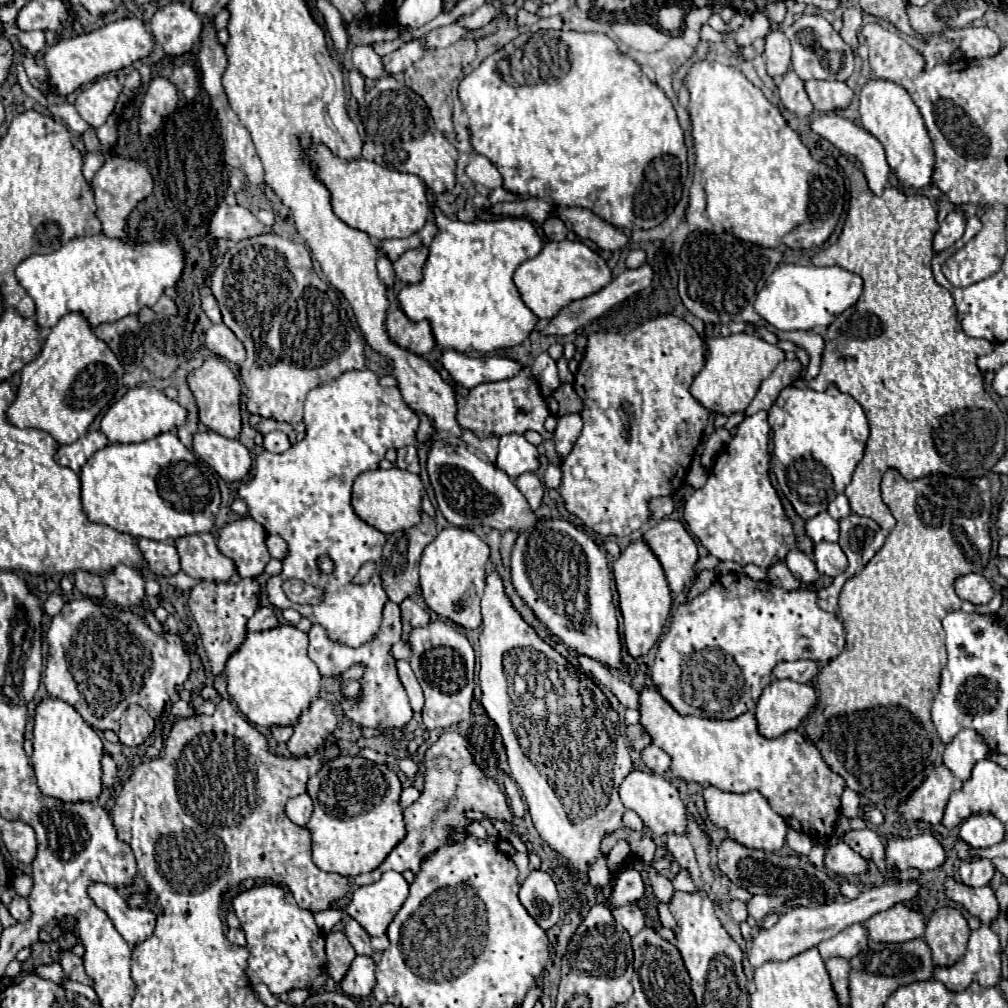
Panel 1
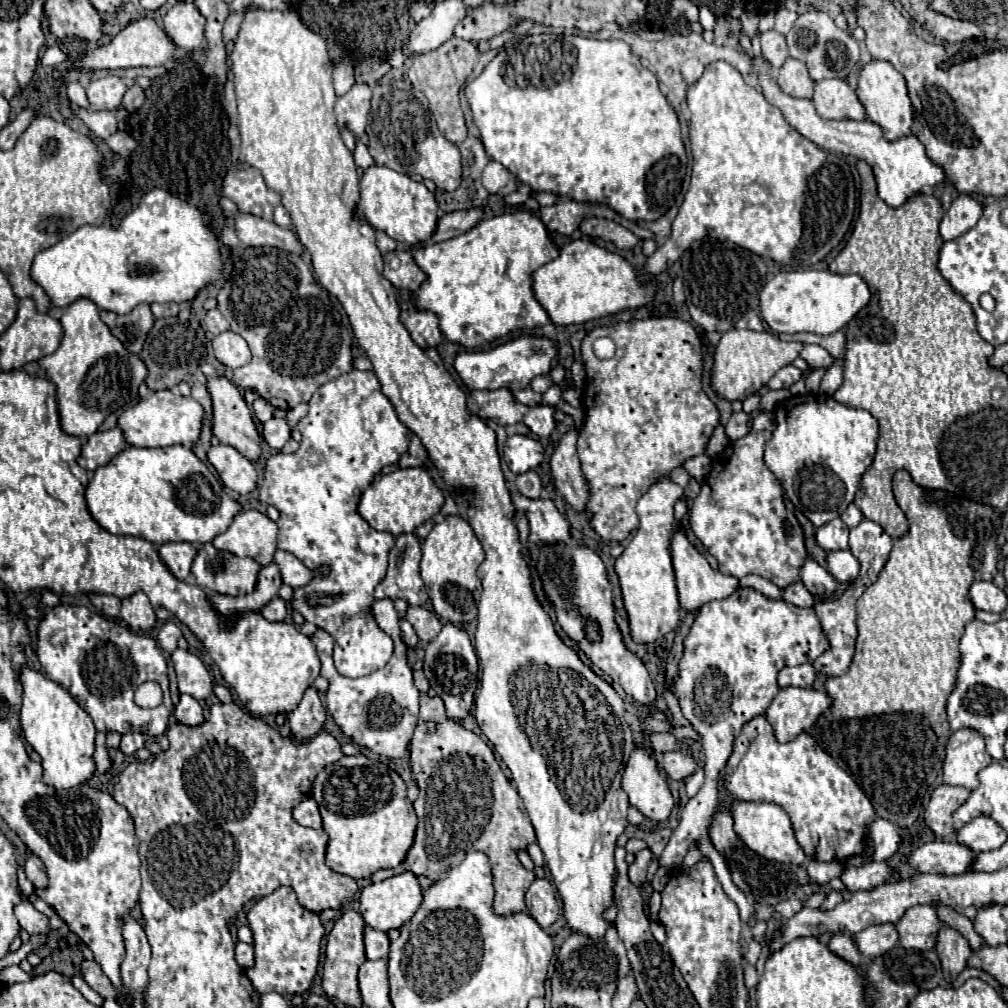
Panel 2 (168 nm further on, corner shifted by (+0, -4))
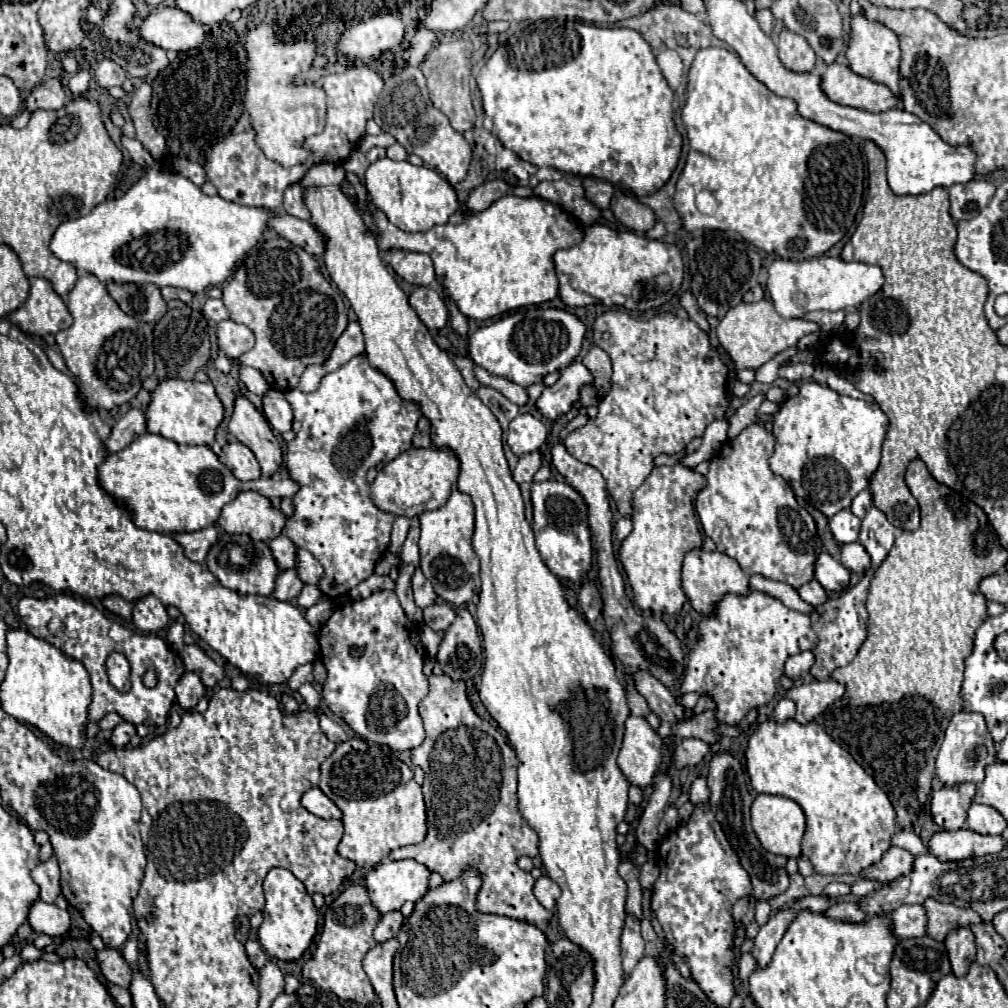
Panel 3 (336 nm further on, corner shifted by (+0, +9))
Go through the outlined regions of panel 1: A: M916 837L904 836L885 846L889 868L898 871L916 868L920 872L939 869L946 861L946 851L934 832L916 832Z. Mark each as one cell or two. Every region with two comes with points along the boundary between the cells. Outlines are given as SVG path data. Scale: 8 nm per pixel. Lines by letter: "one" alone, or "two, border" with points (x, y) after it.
A: one

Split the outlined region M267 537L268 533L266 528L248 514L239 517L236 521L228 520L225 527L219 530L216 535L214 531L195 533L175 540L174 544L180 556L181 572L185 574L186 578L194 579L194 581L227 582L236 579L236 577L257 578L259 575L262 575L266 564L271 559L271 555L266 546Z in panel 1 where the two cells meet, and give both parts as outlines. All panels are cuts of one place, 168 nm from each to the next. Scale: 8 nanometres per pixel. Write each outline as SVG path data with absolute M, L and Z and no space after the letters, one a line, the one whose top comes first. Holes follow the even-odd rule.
M244 515L236 521L227 521L222 530L216 533L218 550L236 564L238 578L257 578L262 575L271 555L266 546L268 533L266 528L252 516Z
M214 531L186 535L175 540L174 544L179 552L181 572L185 574L186 578L194 579L194 581L213 582L227 582L236 579L236 564L232 562L232 559L229 559L218 550L217 538Z

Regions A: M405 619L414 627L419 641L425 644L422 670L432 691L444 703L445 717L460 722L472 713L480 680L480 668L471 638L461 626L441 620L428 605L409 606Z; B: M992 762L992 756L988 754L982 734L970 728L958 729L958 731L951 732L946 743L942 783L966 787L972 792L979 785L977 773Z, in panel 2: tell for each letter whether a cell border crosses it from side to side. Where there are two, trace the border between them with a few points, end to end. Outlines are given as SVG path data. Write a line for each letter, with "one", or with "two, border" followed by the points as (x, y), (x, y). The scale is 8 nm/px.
A: two, border (444, 622), (438, 633), (425, 644)
B: one

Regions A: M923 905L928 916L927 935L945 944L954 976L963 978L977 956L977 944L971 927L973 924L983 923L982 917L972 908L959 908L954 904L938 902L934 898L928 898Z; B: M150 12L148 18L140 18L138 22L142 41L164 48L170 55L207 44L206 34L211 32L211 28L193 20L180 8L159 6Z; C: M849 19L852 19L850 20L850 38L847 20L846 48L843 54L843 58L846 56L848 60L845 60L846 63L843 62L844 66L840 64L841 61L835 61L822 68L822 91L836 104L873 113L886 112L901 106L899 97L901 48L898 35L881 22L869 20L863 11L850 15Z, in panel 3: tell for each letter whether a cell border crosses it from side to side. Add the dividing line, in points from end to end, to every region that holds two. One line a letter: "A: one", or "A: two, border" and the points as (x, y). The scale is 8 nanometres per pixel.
A: two, border (970, 927), (953, 929), (943, 941)
B: one
C: two, border (845, 63), (855, 73), (883, 83), (898, 95)

